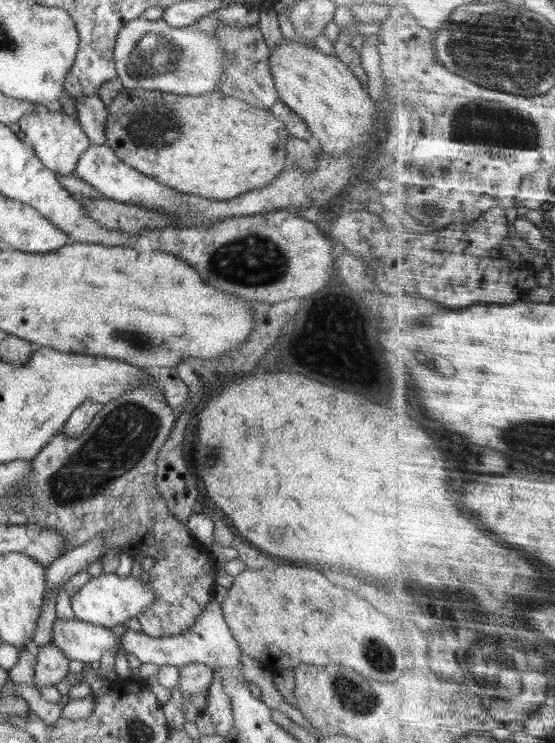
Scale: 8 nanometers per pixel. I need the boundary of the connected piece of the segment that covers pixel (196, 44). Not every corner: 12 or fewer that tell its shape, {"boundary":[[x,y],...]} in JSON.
{"boundary":[[140,16],[113,57],[126,90],[218,91],[212,34]]}

